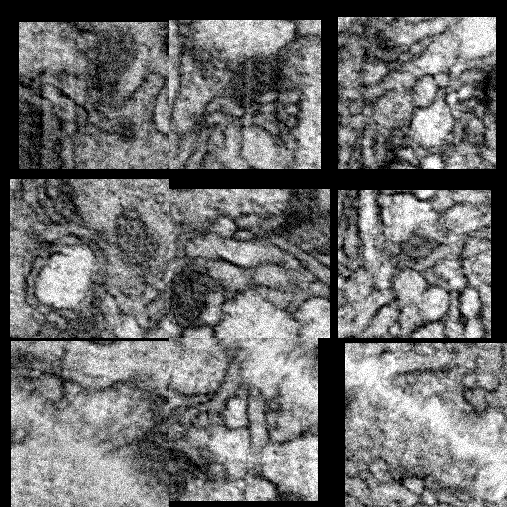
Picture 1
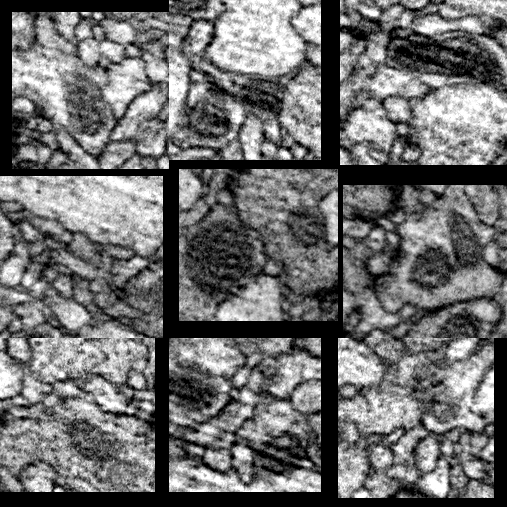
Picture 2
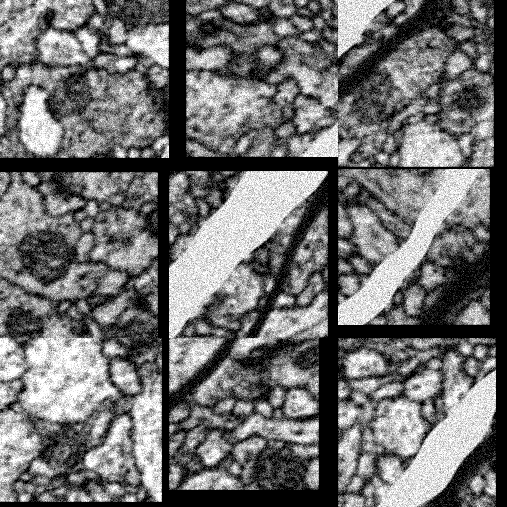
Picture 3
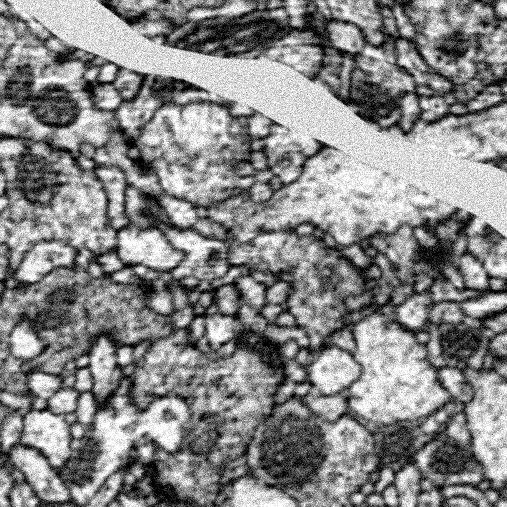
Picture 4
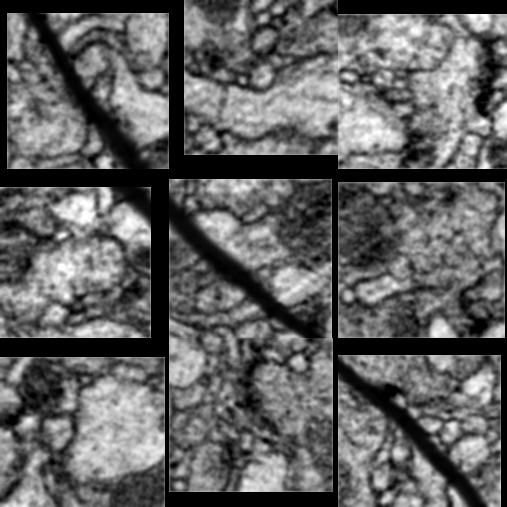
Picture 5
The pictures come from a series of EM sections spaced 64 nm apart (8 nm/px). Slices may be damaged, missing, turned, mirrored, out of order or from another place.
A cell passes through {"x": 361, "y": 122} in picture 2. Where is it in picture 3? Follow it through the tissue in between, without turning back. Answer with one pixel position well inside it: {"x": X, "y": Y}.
{"x": 311, "y": 116}

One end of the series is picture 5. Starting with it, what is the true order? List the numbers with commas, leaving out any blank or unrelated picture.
5, 1, 3, 4, 2

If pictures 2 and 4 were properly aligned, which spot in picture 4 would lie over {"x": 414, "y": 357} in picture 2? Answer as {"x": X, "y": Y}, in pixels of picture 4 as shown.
{"x": 229, "y": 210}

